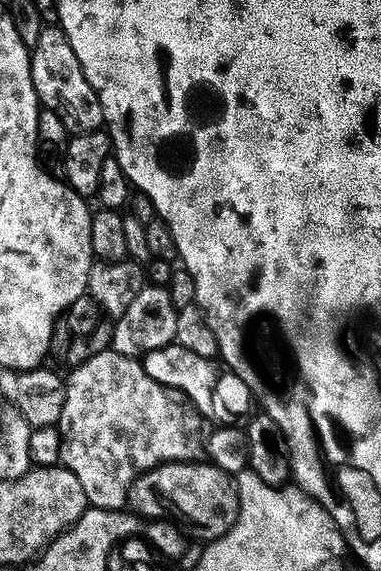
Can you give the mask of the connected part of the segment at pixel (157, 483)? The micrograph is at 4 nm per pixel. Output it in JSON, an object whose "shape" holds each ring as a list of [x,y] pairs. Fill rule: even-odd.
{"shape":[[[201,459],[166,461],[156,469],[140,473],[129,489],[128,508],[145,519],[160,518],[161,493],[177,508],[178,515],[182,517],[180,520],[193,528],[193,533],[197,536],[194,538],[205,543],[222,537],[237,522],[241,510],[234,478],[223,472],[218,465],[206,463]]]}

